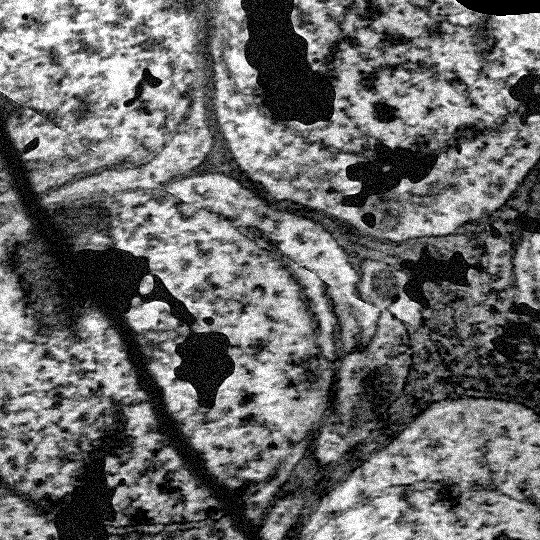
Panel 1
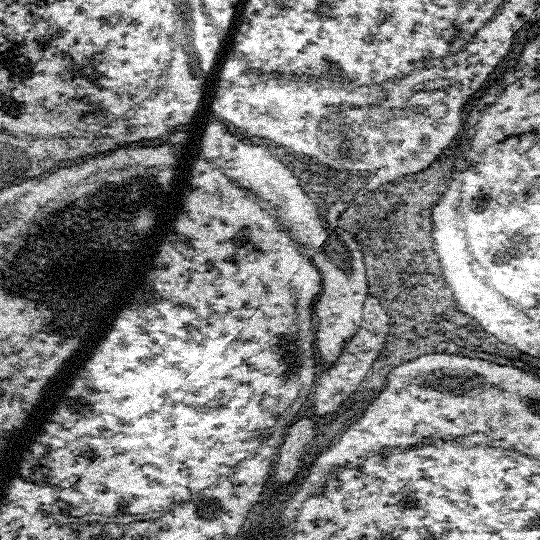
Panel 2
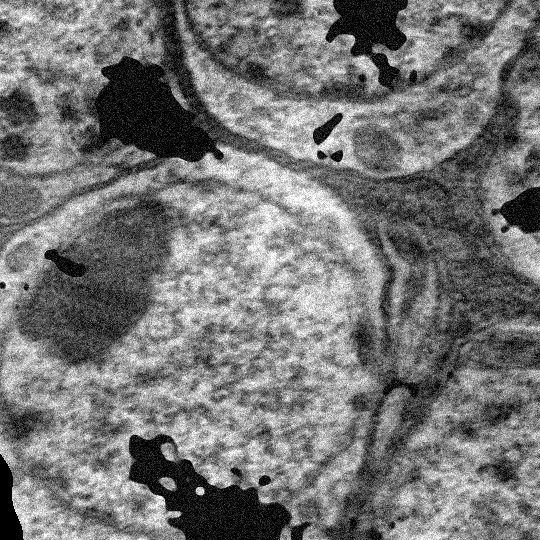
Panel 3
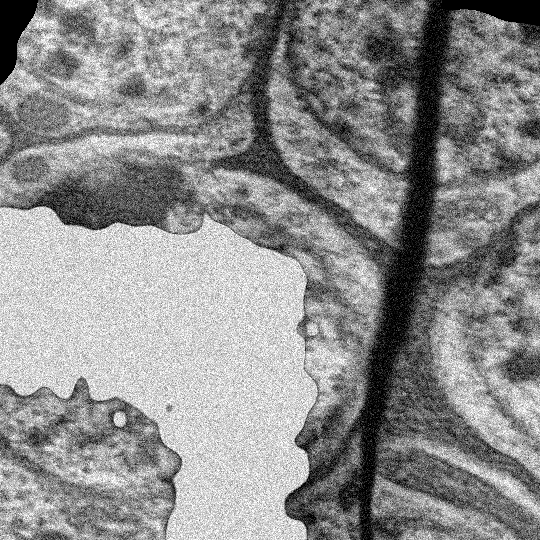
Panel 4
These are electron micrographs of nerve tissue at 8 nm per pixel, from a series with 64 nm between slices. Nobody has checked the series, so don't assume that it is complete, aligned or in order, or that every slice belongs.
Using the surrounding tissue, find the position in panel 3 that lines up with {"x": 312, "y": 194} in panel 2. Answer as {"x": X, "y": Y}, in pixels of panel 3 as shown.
{"x": 358, "y": 209}

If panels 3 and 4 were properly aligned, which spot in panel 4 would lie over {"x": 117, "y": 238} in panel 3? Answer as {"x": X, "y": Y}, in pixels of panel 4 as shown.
{"x": 124, "y": 187}

